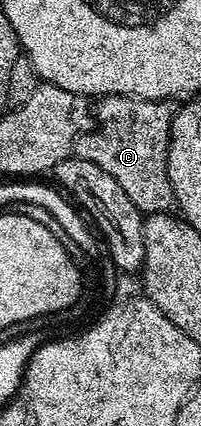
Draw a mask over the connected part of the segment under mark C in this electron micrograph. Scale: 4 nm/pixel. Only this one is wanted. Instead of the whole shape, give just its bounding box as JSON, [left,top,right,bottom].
[74,95,176,215]

